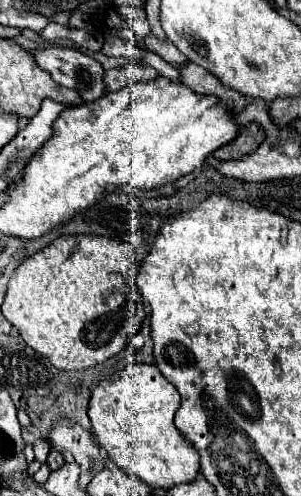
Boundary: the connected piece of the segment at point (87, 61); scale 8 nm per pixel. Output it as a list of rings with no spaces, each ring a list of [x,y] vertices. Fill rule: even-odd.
[[[44,49],[32,51],[36,63],[50,71],[52,79],[58,85],[78,89],[84,101],[96,101],[106,93],[104,85],[104,69],[102,65],[86,53],[76,49]]]

